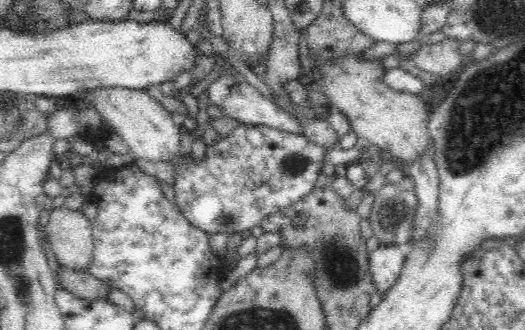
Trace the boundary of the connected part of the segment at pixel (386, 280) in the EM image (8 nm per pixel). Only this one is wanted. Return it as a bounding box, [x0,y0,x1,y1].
[369,244,406,293]

